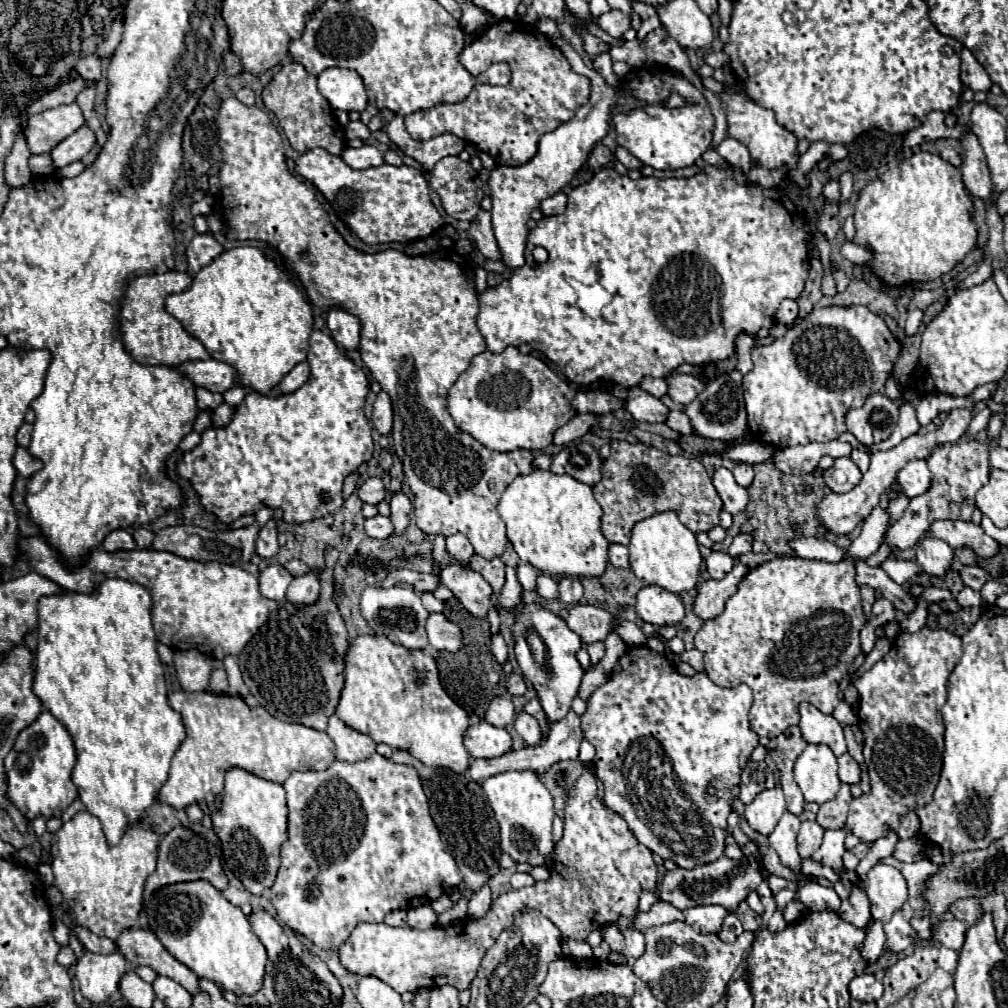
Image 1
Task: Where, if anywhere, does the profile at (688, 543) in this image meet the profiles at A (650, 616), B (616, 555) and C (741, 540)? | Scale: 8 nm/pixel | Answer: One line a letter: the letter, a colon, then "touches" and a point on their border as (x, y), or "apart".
A: touches (663, 587)
B: touches (628, 557)
C: apart

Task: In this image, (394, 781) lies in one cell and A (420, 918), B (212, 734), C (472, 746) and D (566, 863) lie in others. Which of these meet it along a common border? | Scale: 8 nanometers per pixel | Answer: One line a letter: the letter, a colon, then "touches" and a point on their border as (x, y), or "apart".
A: touches (419, 905)
B: touches (308, 770)
C: apart
D: touches (353, 930)

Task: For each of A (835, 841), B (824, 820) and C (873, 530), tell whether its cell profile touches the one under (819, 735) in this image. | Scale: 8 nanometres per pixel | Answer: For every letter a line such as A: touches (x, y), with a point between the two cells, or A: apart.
A: apart
B: apart
C: touches (811, 705)

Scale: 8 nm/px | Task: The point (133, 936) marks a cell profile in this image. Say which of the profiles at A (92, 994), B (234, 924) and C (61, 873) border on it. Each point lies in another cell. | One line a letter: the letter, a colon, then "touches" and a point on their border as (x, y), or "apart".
A: touches (125, 959)
B: touches (171, 953)
C: touches (123, 930)

